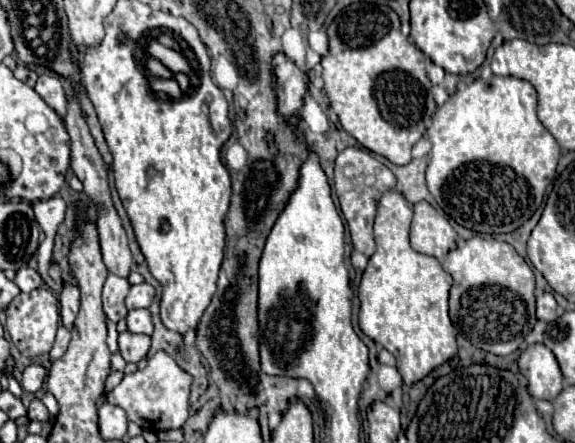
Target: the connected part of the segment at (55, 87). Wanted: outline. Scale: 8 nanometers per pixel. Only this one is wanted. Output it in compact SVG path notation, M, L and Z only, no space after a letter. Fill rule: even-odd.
M42 74L34 86L34 90L46 100L48 106L56 110L56 114L64 116L66 114L66 94L62 88L62 82L58 78L52 78L50 74Z

